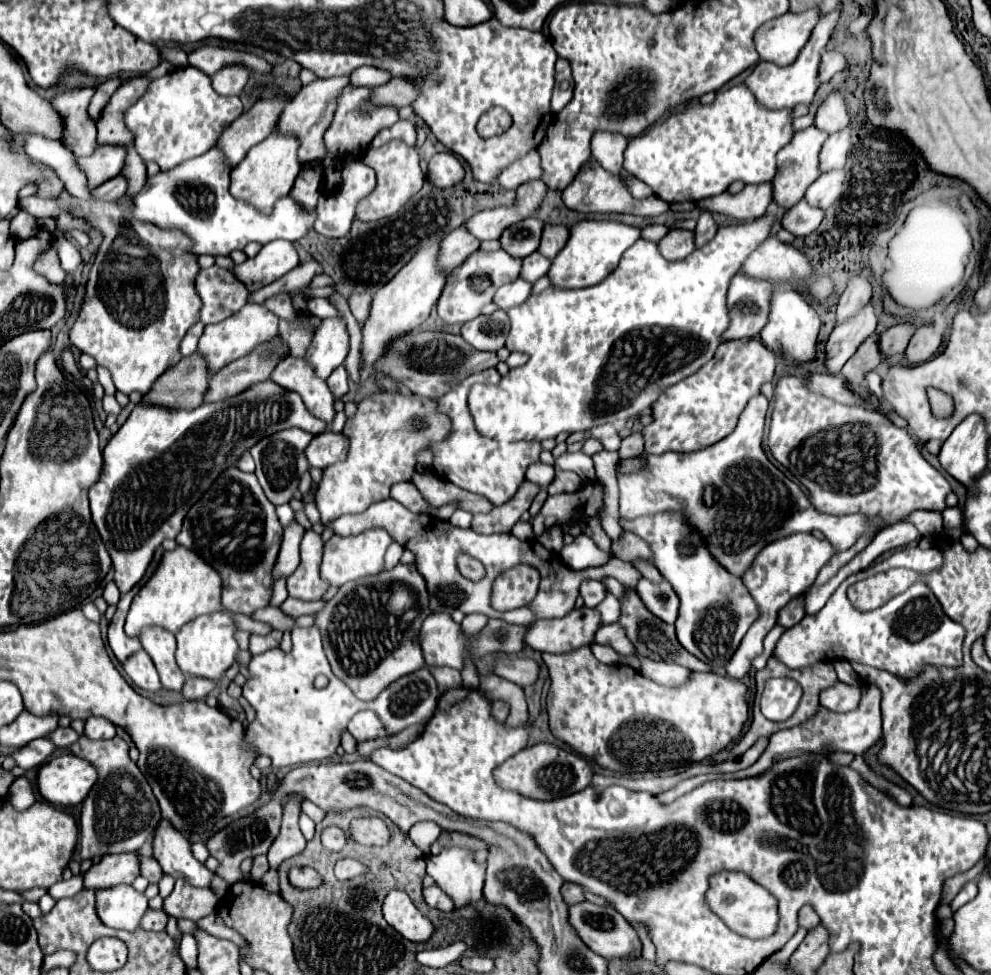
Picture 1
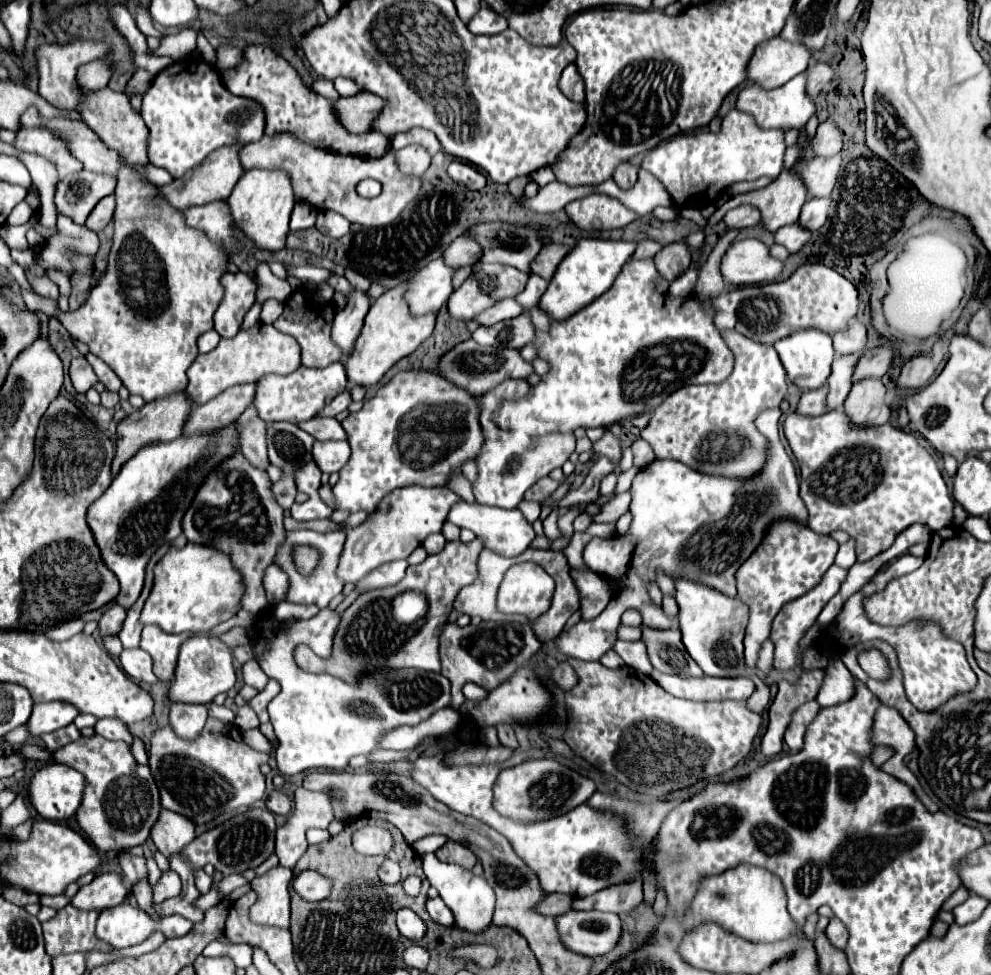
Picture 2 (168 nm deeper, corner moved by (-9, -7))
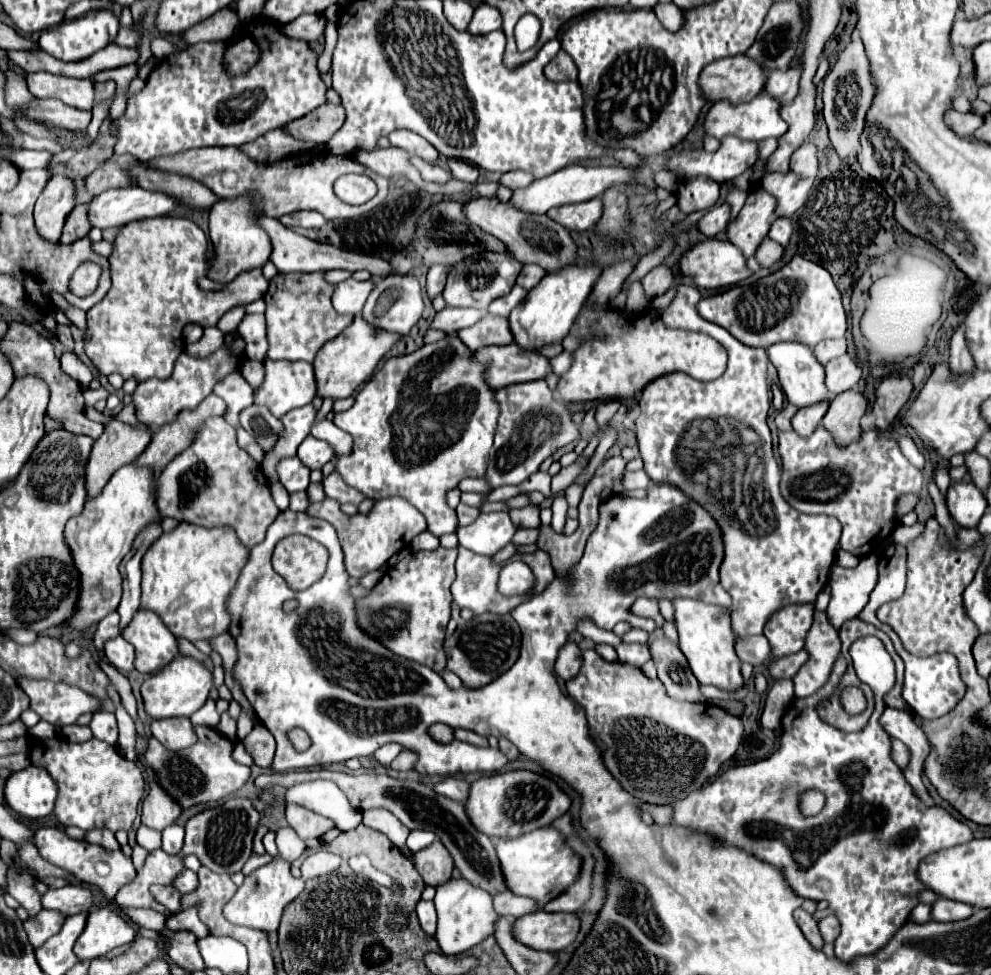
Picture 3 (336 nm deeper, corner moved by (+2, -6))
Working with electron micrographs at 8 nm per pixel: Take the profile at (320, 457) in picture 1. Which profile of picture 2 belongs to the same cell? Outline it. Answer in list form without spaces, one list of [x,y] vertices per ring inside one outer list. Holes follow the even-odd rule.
[[[314,441],[312,459],[324,473],[336,473],[350,459],[350,445],[346,441]]]

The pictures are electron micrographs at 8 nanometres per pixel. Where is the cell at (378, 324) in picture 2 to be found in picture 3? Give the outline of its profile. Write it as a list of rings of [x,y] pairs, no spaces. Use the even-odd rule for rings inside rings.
[[[359,314],[353,318],[353,324],[347,326],[341,336],[333,338],[331,342],[327,342],[317,358],[315,358],[315,376],[317,376],[317,392],[323,398],[347,398],[351,396],[363,382],[367,382],[373,374],[373,370],[377,368],[379,360],[393,348],[393,344],[397,344],[403,336],[401,334],[393,334],[393,332],[385,332],[385,330],[373,330],[371,326],[367,326],[365,318],[361,318]]]

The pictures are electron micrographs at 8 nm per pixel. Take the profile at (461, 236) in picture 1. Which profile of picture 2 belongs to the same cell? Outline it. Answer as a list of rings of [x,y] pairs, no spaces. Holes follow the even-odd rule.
[[[436,259],[406,279],[408,289],[404,299],[408,303],[410,315],[420,317],[440,311],[452,293],[452,275],[454,271],[444,267],[442,259]]]

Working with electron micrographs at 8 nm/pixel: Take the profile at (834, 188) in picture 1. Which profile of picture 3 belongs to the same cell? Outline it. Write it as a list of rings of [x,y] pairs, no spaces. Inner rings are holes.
[[[777,218],[771,224],[769,238],[773,238],[775,242],[779,242],[781,246],[787,246],[791,234],[793,234],[793,222],[791,222],[791,218]]]

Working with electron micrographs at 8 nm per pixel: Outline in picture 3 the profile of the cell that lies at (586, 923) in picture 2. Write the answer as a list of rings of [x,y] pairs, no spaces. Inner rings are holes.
[[[539,910],[539,912],[533,912],[533,914],[527,914],[527,916],[521,916],[515,920],[513,924],[513,934],[519,942],[535,948],[535,950],[545,950],[545,952],[561,952],[565,950],[567,946],[571,946],[579,934],[579,918],[577,914],[565,914],[565,912],[555,912],[555,914],[549,914],[545,910]]]

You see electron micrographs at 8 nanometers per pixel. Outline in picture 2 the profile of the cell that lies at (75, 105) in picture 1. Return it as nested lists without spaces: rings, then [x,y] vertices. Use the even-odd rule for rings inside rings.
[[[74,41],[74,43],[66,43],[66,45],[58,45],[58,43],[44,43],[36,47],[36,63],[38,63],[38,71],[40,71],[40,95],[56,105],[56,107],[64,107],[64,109],[76,109],[78,103],[82,101],[82,93],[76,87],[76,71],[80,65],[100,59],[104,55],[108,55],[112,49],[110,45],[102,43],[102,41]]]

